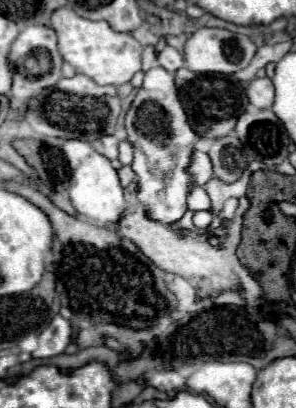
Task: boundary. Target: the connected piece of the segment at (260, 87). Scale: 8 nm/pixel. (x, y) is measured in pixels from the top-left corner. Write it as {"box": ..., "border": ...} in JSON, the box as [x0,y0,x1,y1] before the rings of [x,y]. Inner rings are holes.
{"box":[247,78,275,108],"border":[[[255,78],[247,88],[249,104],[255,108],[271,108],[275,98],[275,88],[269,78]]]}

